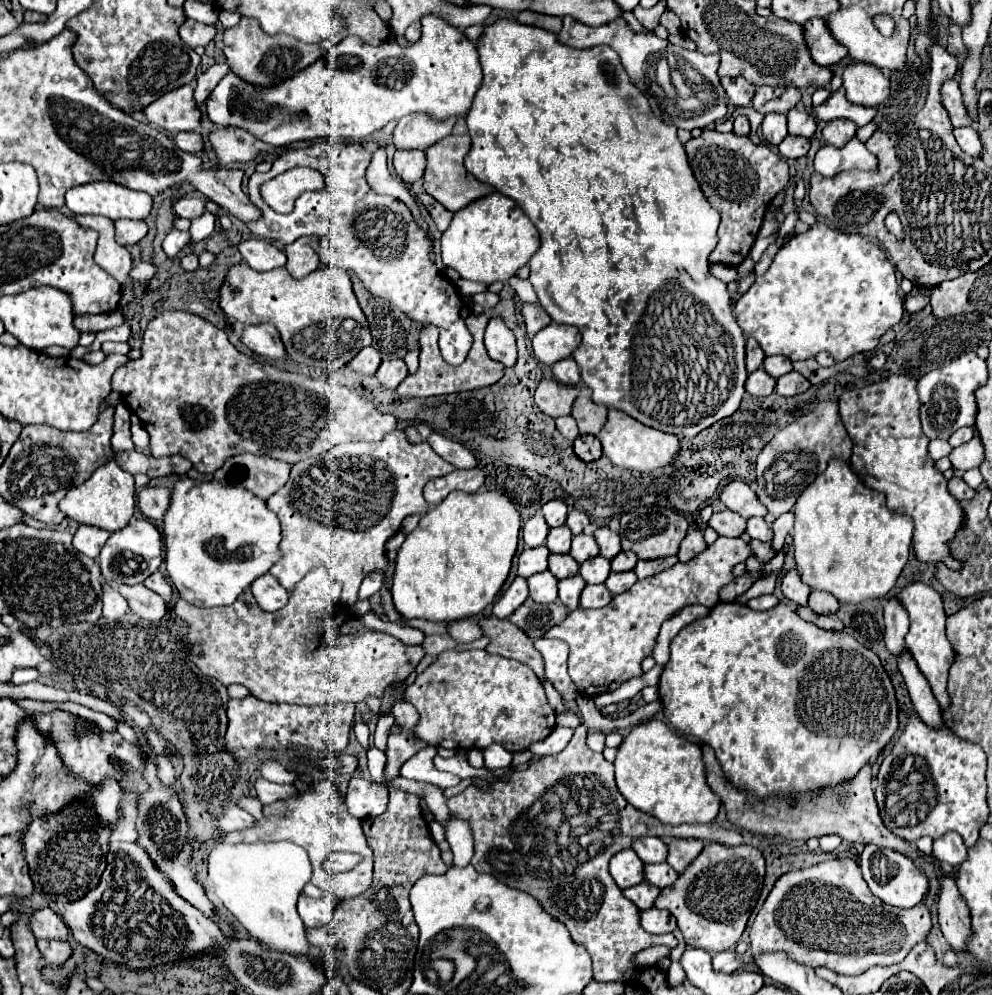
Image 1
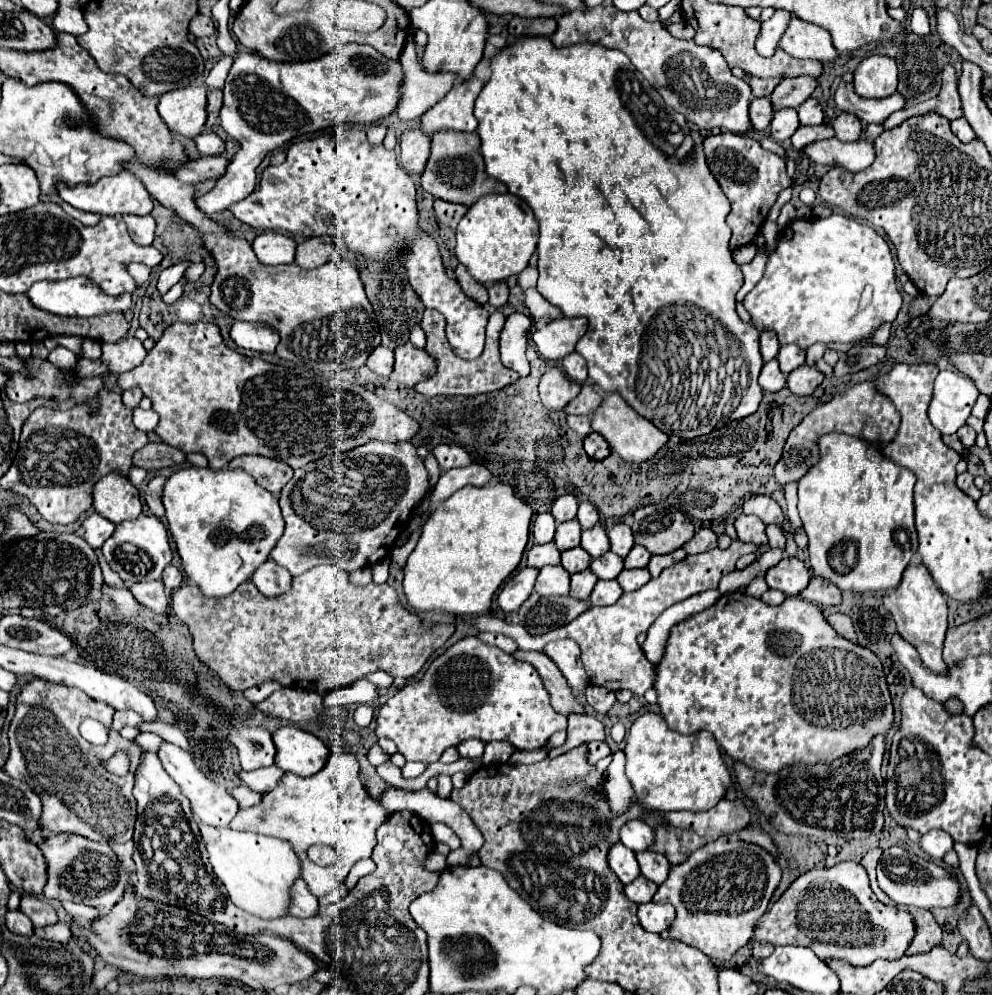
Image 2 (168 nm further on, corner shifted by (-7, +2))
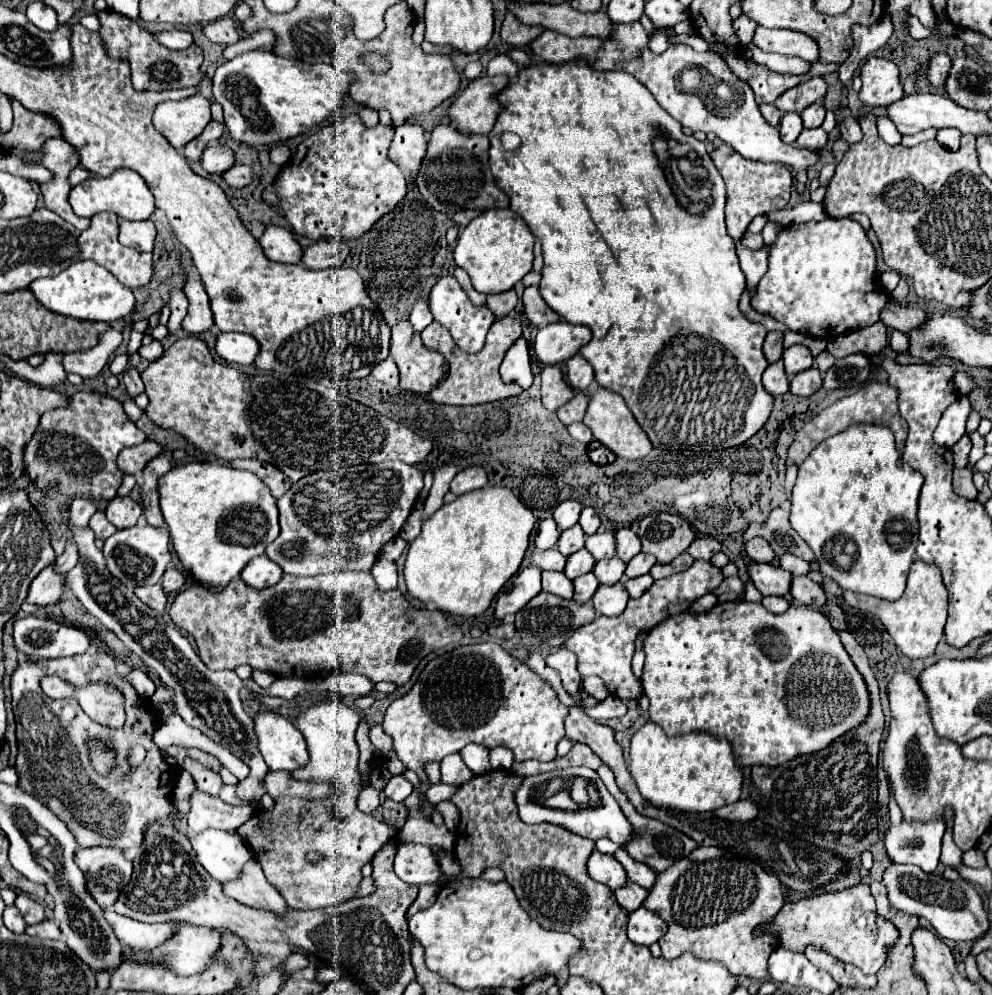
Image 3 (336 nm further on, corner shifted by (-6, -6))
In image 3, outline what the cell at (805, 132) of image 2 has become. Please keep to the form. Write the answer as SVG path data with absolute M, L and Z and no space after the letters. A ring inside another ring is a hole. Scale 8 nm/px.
M824 128L802 130L800 136L798 136L798 140L796 140L798 146L802 146L802 148L810 148L810 150L814 150L814 148L822 150L822 148L826 146L826 142L828 142L828 134L824 132Z

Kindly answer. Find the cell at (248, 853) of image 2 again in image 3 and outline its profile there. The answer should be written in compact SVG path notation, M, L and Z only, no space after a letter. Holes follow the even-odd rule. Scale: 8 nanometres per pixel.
M224 830L200 832L192 836L190 842L198 862L218 882L234 880L234 876L242 874L242 864L254 858L246 840Z

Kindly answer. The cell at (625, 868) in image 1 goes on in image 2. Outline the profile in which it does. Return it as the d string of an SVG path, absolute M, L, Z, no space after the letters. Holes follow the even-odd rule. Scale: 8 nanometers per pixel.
M613 844L607 852L607 864L617 874L623 884L629 884L639 876L639 864L635 864L635 856L623 844Z

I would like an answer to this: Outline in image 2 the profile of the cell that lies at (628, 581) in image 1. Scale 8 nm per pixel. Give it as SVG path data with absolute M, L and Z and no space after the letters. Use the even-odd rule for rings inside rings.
M639 568L639 570L623 570L621 576L617 578L617 582L621 584L621 588L625 592L633 592L641 586L645 586L651 580L651 574L647 568Z

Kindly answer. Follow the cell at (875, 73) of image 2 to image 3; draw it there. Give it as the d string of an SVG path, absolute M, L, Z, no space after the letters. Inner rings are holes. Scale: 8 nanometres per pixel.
M870 56L860 68L860 78L860 100L864 106L888 106L904 96L898 66L886 58Z

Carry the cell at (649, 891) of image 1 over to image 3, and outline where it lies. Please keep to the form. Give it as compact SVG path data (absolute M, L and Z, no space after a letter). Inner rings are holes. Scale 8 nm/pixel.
M628 882L626 886L618 888L614 894L616 894L616 900L618 900L618 904L622 908L626 908L628 912L634 912L634 910L638 910L644 904L644 900L648 896L648 890L638 886L638 884L630 884Z

